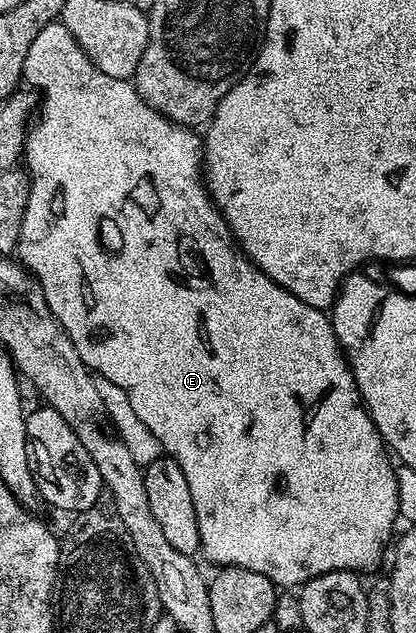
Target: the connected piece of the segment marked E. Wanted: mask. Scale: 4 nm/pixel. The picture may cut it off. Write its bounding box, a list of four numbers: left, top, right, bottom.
[17,22,400,590]

